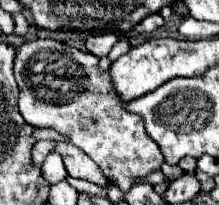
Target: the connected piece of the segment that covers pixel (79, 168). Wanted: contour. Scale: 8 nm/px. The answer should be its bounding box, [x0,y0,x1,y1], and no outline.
[56,143,108,187]

